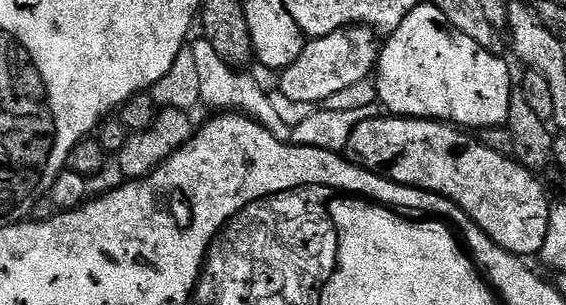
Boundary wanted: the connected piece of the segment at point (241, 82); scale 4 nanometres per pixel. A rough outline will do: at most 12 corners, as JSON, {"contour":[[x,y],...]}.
{"contour":[[205,38],[191,43],[201,101],[257,120],[278,141],[293,129],[250,74]]}

